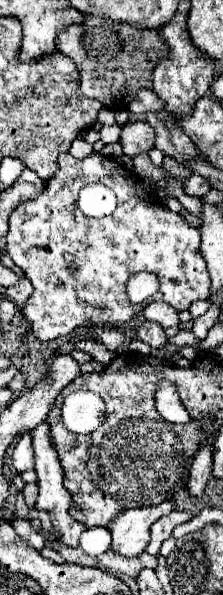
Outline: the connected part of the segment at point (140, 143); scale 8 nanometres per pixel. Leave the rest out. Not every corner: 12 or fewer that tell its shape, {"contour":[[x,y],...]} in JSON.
{"contour":[[148,122],[122,126],[120,144],[130,158],[154,148]]}

